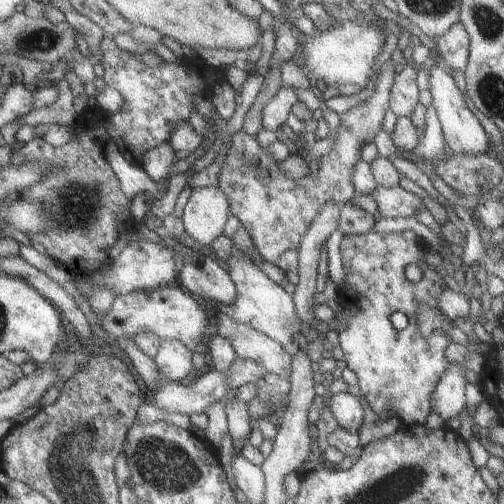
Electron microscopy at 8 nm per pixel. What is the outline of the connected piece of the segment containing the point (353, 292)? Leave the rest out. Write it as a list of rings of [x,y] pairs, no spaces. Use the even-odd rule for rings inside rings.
[[[411,230],[347,234],[339,245],[345,282],[336,286],[335,301],[343,304],[343,312],[339,310],[344,316],[345,327],[337,333],[335,344],[342,350],[341,365],[357,377],[355,392],[362,396],[364,404],[379,422],[395,416],[405,425],[423,425],[431,411],[431,392],[447,368],[444,352],[449,344],[446,331],[453,327],[451,320],[444,317],[444,324],[423,338],[418,331],[417,318],[412,314],[419,302],[435,304],[437,296],[447,288],[435,268],[422,264],[427,250],[423,239]],[[411,263],[423,267],[422,278],[415,284],[403,276]],[[395,311],[407,313],[407,326],[403,330],[394,329],[389,321]]]

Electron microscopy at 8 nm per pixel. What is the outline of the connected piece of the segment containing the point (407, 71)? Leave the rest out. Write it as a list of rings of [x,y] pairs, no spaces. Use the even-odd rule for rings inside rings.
[[[406,64],[399,74],[393,75],[388,94],[388,109],[396,117],[410,116],[418,102],[415,66]]]

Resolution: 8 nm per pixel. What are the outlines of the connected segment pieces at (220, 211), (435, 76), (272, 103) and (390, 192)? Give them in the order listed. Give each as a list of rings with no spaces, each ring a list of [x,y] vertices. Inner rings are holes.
[[[217,186],[195,187],[191,189],[183,210],[181,210],[181,224],[184,233],[191,240],[200,244],[203,250],[208,250],[212,240],[222,234],[223,224],[229,215],[227,198]]]
[[[432,66],[429,70],[428,84],[430,87],[430,105],[433,106],[437,120],[441,125],[441,134],[445,146],[453,154],[483,154],[487,151],[488,136],[483,131],[477,118],[465,103],[465,96],[461,94],[448,71],[439,66]]]
[[[281,86],[275,96],[263,105],[260,112],[261,128],[275,130],[285,122],[291,105],[297,100],[293,90],[295,87]]]
[[[399,185],[387,188],[375,186],[371,197],[379,216],[383,218],[414,217],[422,205],[416,194],[405,191]]]

